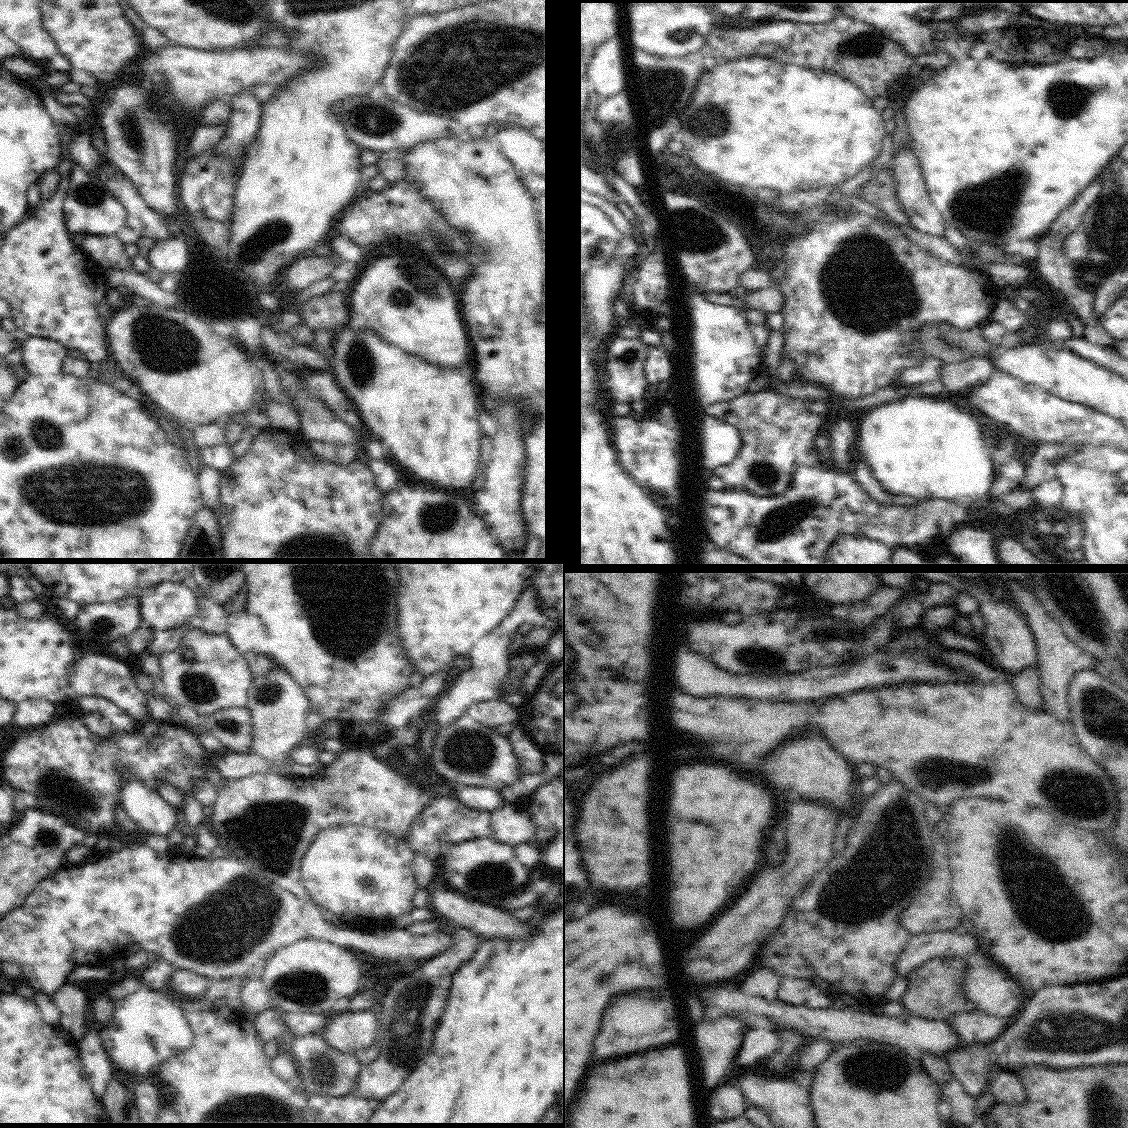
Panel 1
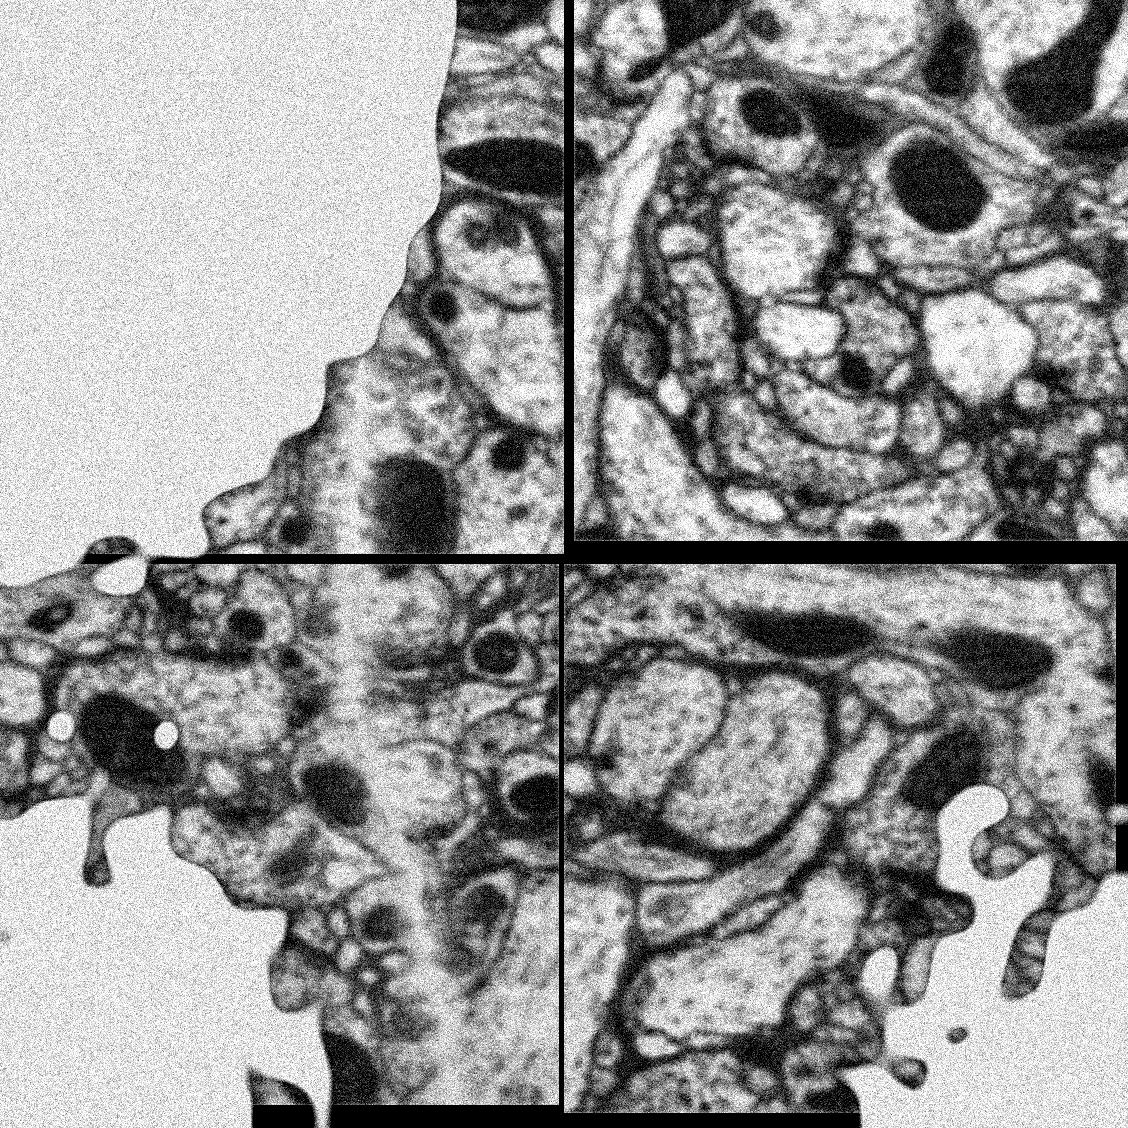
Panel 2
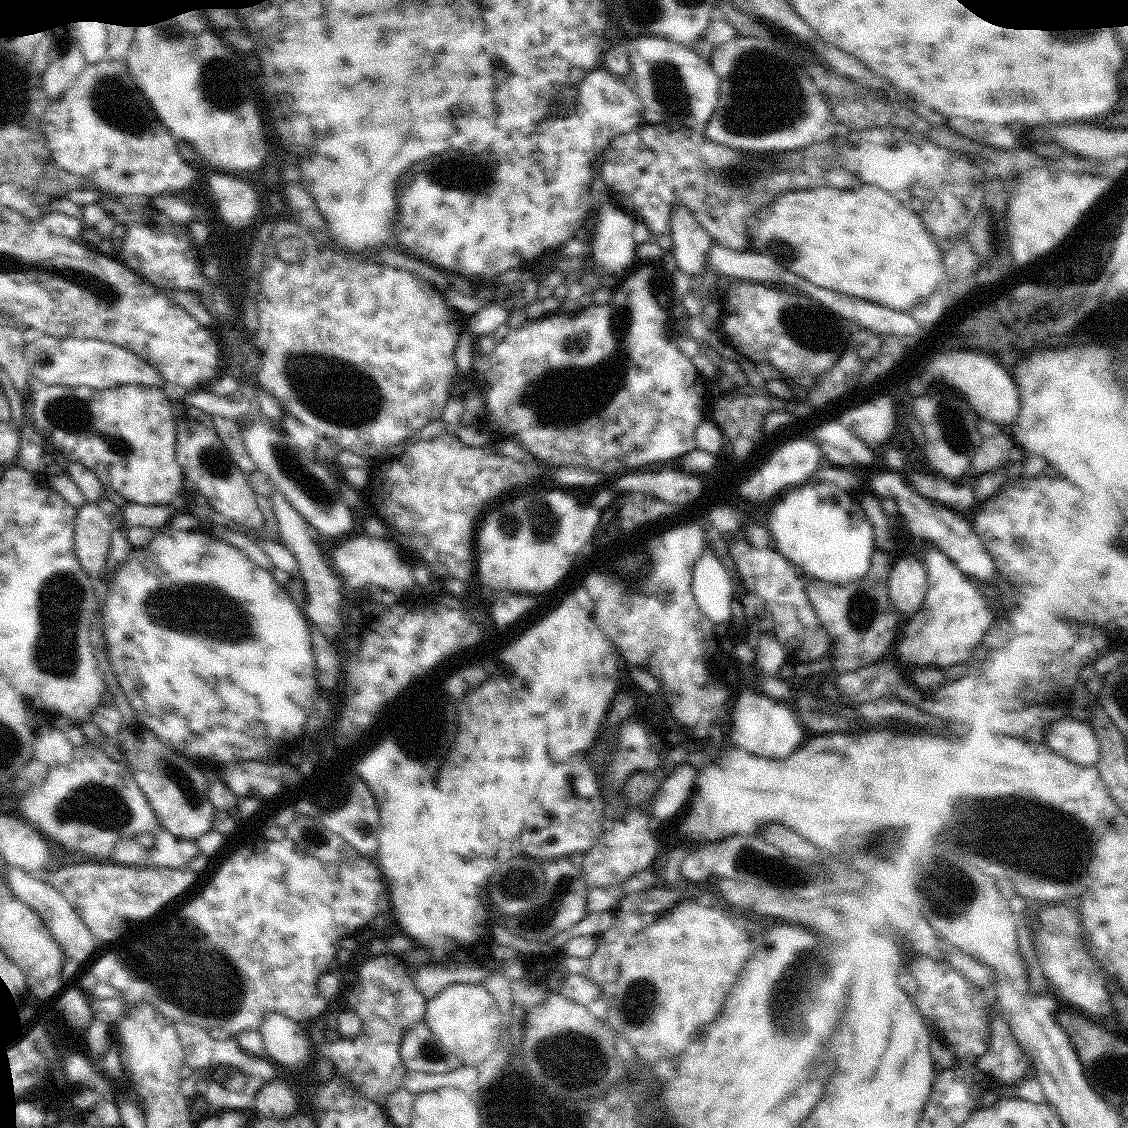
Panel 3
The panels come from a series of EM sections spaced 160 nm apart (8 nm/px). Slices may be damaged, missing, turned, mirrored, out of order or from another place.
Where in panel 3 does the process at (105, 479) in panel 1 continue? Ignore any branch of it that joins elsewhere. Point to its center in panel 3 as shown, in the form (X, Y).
(208, 643)

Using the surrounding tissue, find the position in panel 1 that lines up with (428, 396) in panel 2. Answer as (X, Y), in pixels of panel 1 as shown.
(347, 473)

